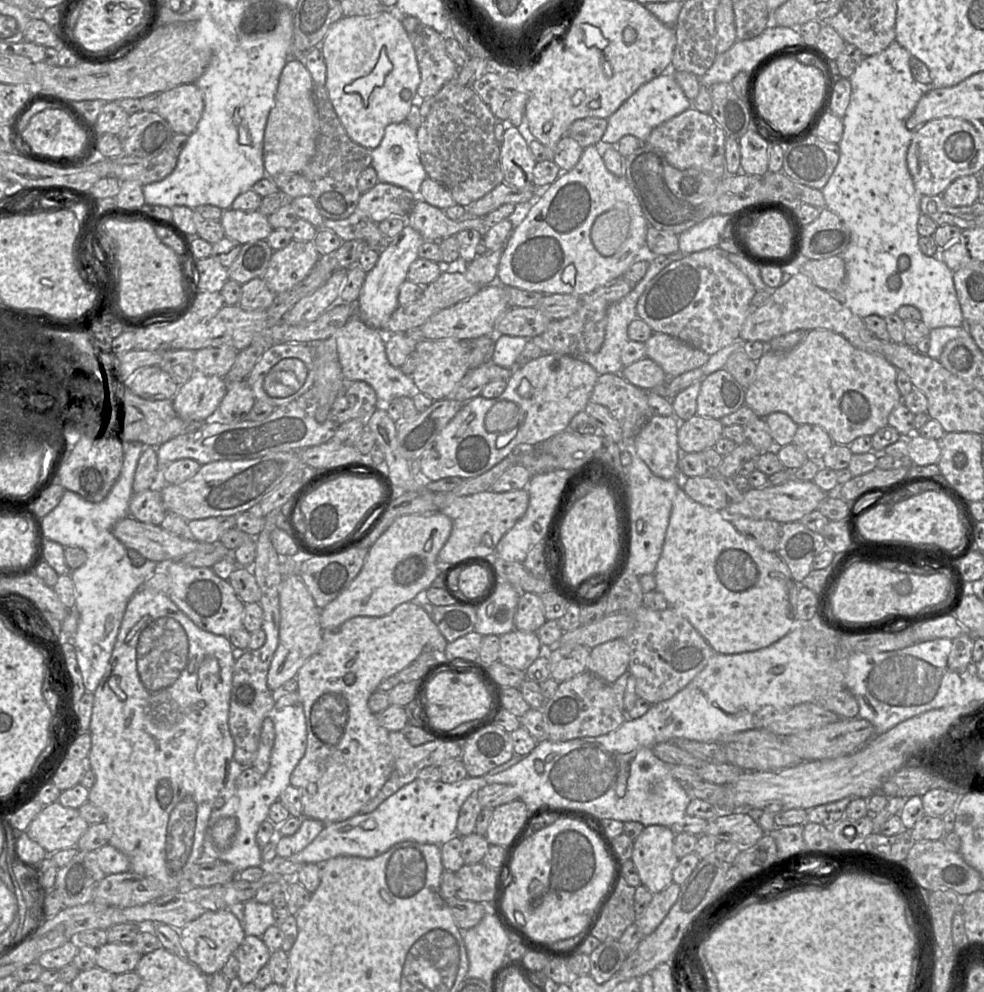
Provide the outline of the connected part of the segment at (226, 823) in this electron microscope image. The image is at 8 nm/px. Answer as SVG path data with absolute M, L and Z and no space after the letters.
M301 704L275 709L271 714L275 739L270 756L268 771L253 787L241 788L234 779L233 792L219 811L219 820L214 827L206 828L203 851L197 864L221 860L232 864L237 873L248 867L263 866L261 848L256 842L256 834L261 823L268 819L271 805L279 800L280 794L290 785L290 775L305 754L307 728Z

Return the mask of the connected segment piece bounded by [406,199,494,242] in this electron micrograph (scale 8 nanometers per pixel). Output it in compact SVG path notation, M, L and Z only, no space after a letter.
M421 199L415 203L413 209L407 216L406 224L415 229L424 241L427 242L440 242L450 236L455 236L463 230L476 230L483 236L494 225L487 223L483 217L470 215L467 213L467 209L465 215L460 220L453 221L446 216L444 210L434 207Z

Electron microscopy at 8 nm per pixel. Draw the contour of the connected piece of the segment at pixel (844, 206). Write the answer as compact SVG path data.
M894 40L882 52L865 57L856 68L854 73L849 77L851 83L851 97L846 114L843 117L844 133L839 143L840 159L827 184L821 189L826 201L826 207L843 220L851 235L850 243L843 255L835 255L844 258L846 263L846 276L839 289L839 292L831 294L836 295L846 307L848 307L854 314L858 315L862 319L869 315L878 315L885 318L889 315L895 314L901 306L911 305L916 307L921 312L922 321L930 329L941 327L958 327L965 325L965 320L954 286L954 272L938 257L928 257L924 255L918 244L920 235L917 230L917 222L921 215L920 200L923 195L921 195L915 188L912 176L907 166L907 151L913 138L914 131L907 129L906 121L913 113L919 100L925 93L926 88L921 86L921 84L919 84L914 79L911 73L911 57L911 54Z

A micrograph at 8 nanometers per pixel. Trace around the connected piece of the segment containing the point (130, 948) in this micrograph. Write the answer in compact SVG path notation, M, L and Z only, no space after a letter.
M107 943L97 951L96 966L114 976L133 972L142 957L132 944Z

